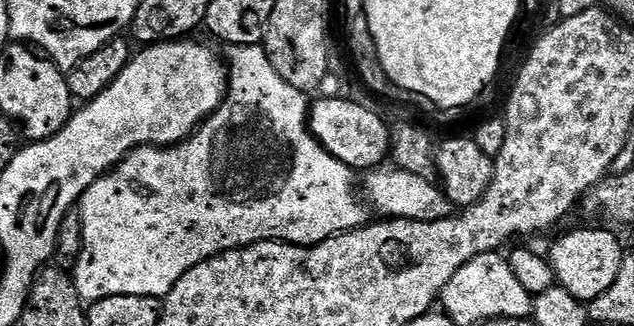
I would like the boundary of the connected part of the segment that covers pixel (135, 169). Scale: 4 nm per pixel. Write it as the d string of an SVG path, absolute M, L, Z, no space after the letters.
M237 45L229 48L227 52L228 91L224 94L224 101L188 140L180 142L179 145L135 149L115 169L99 177L80 198L78 208L82 215L84 246L80 249L80 257L74 266L74 280L81 301L91 303L114 295L142 295L163 299L172 290L174 283L178 283L178 279L186 275L186 271L190 271L206 259L225 253L227 249L257 245L260 241L284 241L287 245L317 245L326 239L337 237L340 233L349 233L352 229L369 224L370 217L364 210L365 202L360 202L352 194L356 189L356 181L352 178L355 177L353 169L346 167L346 163L334 159L334 155L330 155L330 151L321 147L318 139L312 134L308 124L309 98L304 98L307 96L301 90L290 87L290 83L280 78L278 71L274 71L266 51L260 45Z

